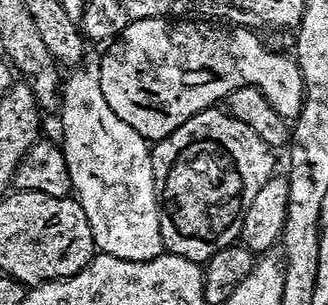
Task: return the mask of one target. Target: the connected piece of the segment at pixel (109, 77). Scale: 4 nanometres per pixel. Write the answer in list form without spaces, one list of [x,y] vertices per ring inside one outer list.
[[[143,18],[139,22],[131,22],[127,25],[120,36],[116,37],[108,45],[109,53],[102,60],[99,60],[101,70],[101,89],[103,90],[103,98],[107,98],[107,106],[111,106],[111,110],[115,110],[115,114],[123,122],[127,122],[127,126],[131,126],[140,136],[145,137],[150,142],[162,140],[165,136],[169,136],[179,126],[183,126],[183,122],[187,122],[187,118],[194,116],[196,112],[203,111],[204,108],[214,107],[218,102],[224,101],[237,88],[260,88],[262,94],[267,98],[267,102],[271,102],[271,106],[275,106],[275,110],[281,116],[286,118],[295,118],[299,114],[299,110],[303,106],[303,98],[305,97],[305,87],[303,86],[303,78],[301,71],[297,65],[296,59],[292,55],[284,56],[281,52],[268,52],[265,44],[260,40],[256,31],[243,28],[240,26],[217,26],[221,28],[212,28],[209,22],[194,22],[189,18]]]

